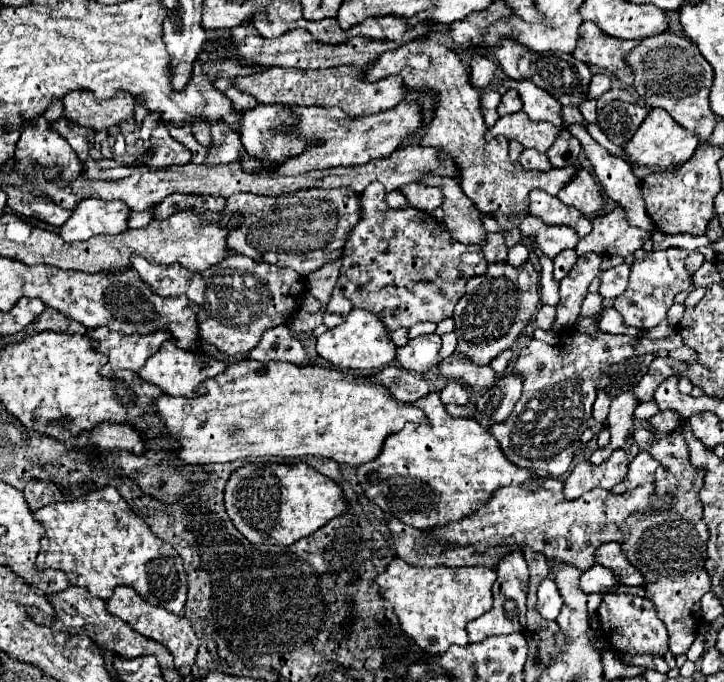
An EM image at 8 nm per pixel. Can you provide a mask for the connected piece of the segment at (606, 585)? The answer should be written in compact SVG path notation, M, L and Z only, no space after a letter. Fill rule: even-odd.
M592 566L590 570L586 570L580 578L580 588L586 592L586 594L592 594L592 592L612 592L618 584L618 576L610 570L604 570L604 566Z

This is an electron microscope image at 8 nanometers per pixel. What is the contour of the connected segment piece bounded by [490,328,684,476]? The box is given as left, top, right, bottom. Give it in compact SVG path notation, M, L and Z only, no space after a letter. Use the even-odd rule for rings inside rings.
M578 328L564 336L572 336L572 344L550 346L532 338L520 350L516 372L524 376L524 388L516 406L522 406L524 400L532 400L532 416L510 416L506 422L498 424L498 430L490 432L512 464L538 476L560 476L570 468L574 452L580 448L580 436L588 428L588 418L596 400L596 384L612 364L632 356L656 354L661 349L671 351L684 345L678 331L658 340L650 340L646 336L632 338L626 334L606 334L602 330L588 336Z

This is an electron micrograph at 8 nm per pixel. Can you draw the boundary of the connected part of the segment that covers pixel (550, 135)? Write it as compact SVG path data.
M524 110L516 114L502 116L492 128L486 132L486 140L494 140L496 136L504 136L508 140L518 140L524 148L536 148L538 152L546 152L560 128L550 122L534 122L528 118Z

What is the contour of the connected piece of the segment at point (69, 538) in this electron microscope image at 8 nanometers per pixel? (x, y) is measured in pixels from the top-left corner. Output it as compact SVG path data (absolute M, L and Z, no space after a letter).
M106 486L94 492L86 492L74 502L54 502L48 506L42 506L34 510L34 518L40 520L46 528L46 534L40 540L40 552L36 558L36 568L56 568L66 572L70 584L86 588L92 596L100 596L102 600L108 600L112 590L116 586L132 586L138 596L142 596L152 606L162 606L174 614L180 614L184 610L186 602L186 590L188 590L188 578L186 570L182 566L182 558L178 558L176 550L162 542L162 538L154 536L150 526L138 518L130 506L122 500L116 488Z

